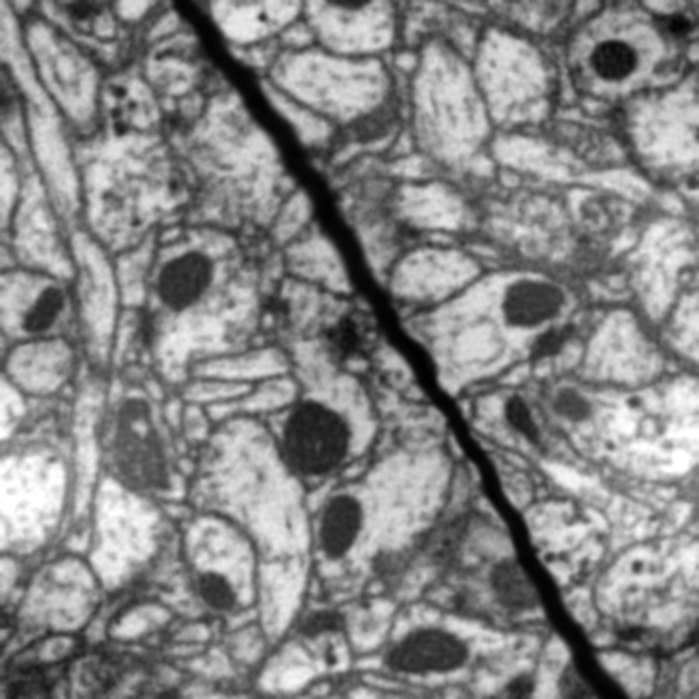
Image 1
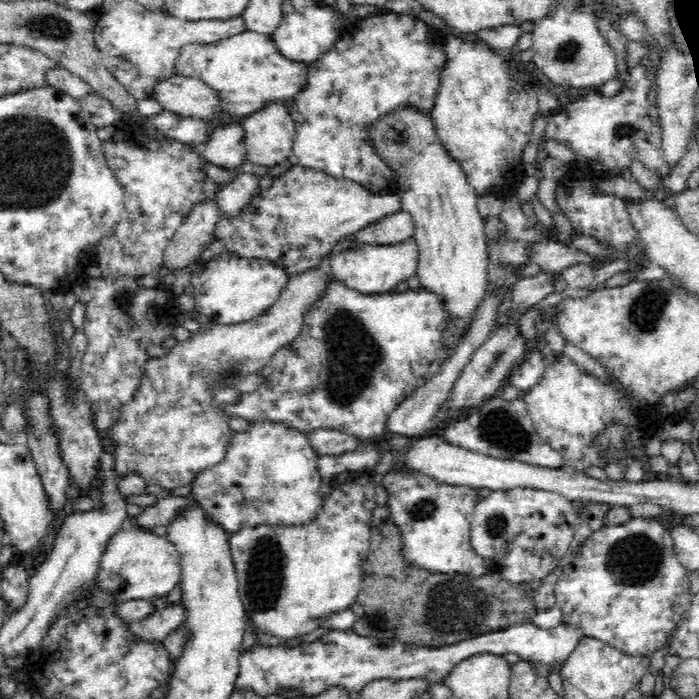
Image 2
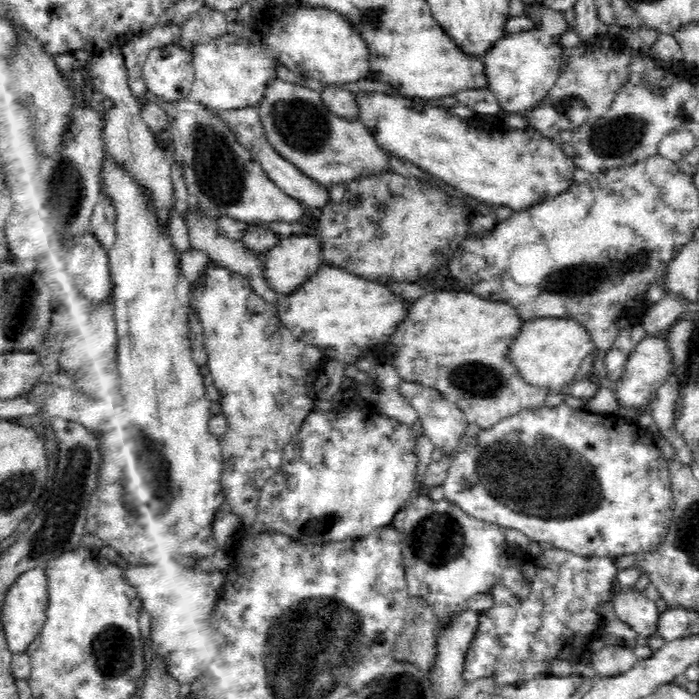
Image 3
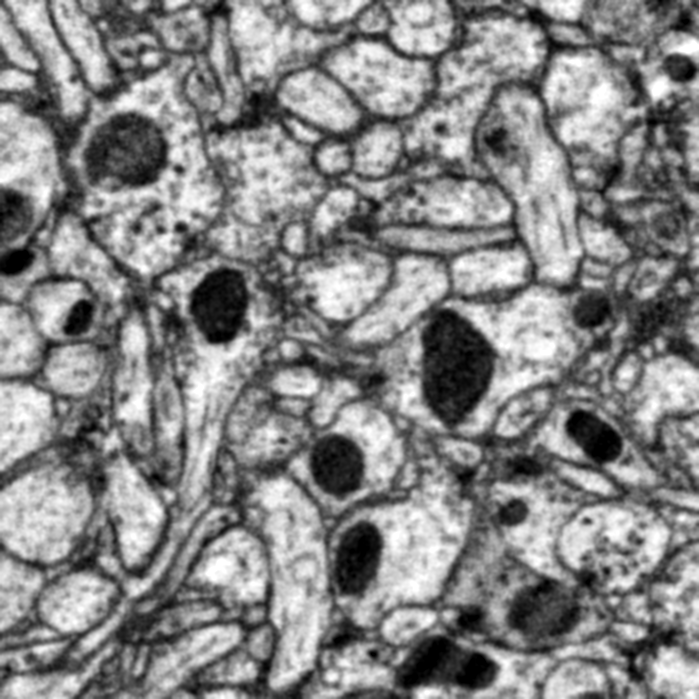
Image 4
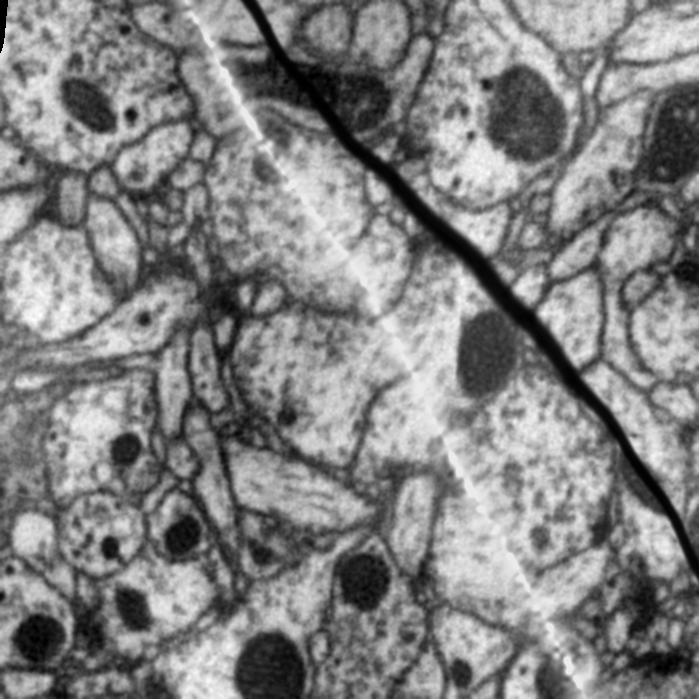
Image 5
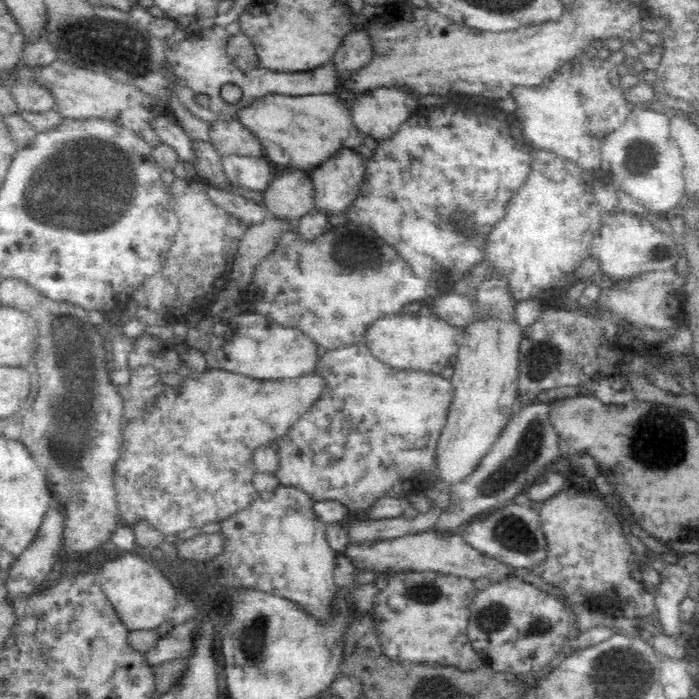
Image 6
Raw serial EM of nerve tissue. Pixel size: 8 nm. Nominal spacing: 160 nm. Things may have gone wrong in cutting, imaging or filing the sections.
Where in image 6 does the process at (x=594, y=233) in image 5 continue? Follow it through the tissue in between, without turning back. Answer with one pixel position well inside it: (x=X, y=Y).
(x=230, y=139)

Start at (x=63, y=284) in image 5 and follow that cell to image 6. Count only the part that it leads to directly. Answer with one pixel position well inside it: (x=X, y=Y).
(x=274, y=657)

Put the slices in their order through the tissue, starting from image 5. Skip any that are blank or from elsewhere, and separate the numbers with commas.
5, 6, 2, 4, 1, 3

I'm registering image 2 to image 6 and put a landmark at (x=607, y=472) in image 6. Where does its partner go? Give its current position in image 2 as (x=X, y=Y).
(x=584, y=359)

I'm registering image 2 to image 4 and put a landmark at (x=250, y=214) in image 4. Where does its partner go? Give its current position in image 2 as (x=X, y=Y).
(x=147, y=219)

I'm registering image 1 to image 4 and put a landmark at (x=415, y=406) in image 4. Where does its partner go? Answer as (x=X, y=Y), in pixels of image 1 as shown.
(x=394, y=383)

